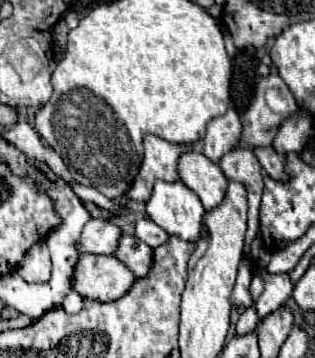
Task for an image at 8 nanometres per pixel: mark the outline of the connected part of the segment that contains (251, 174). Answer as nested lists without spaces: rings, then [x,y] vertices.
[[[234,148],[220,158],[218,168],[228,180],[242,182],[248,190],[248,196],[252,196],[252,212],[248,212],[248,232],[246,232],[246,248],[244,248],[244,254],[250,256],[250,240],[258,236],[258,208],[260,208],[260,196],[264,188],[262,166],[254,156],[254,152]]]

